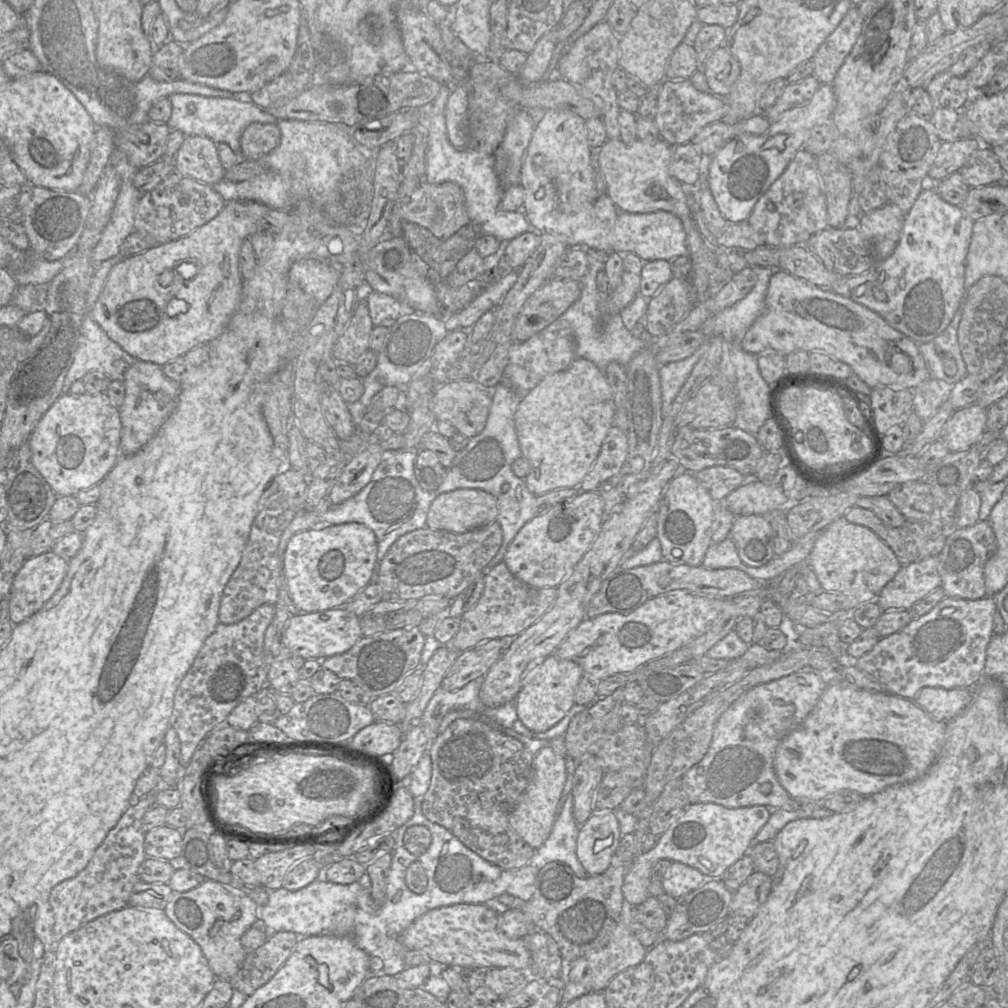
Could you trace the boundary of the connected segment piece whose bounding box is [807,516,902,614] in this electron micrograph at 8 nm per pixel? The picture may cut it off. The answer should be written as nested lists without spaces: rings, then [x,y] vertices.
[[[844,516],[836,519],[822,531],[807,559],[825,592],[840,592],[849,598],[846,613],[876,599],[884,586],[901,568],[893,550],[872,530],[850,523]]]

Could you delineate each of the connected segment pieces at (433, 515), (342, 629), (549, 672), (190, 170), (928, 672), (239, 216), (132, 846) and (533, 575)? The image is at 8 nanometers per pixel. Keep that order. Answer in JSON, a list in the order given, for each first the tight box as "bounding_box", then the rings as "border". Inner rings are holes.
[{"bounding_box":[426,489,496,533],"border":[[[480,489],[442,493],[431,503],[426,526],[432,530],[464,533],[496,520],[496,498]]]},{"bounding_box":[283,607,361,660],"border":[[[344,607],[291,614],[283,631],[283,643],[290,651],[304,659],[316,660],[348,651],[361,637],[359,617]]]},{"bounding_box":[514,655,584,732],"border":[[[549,655],[528,674],[514,701],[518,719],[533,732],[544,732],[558,723],[575,704],[575,694],[584,674],[582,667],[568,659]]]},{"bounding_box":[174,135,225,185],"border":[[[189,135],[184,139],[174,159],[174,169],[180,175],[213,185],[225,177],[217,144],[208,137]]]},{"bounding_box":[855,596,997,699],"border":[[[992,596],[976,600],[945,597],[929,612],[912,619],[900,631],[880,638],[870,652],[855,660],[855,666],[875,678],[885,692],[906,699],[914,699],[924,687],[972,688],[984,676],[986,649],[993,636],[993,617],[996,611],[997,606]]]},{"bounding_box":[87,201,260,366],"border":[[[244,201],[226,202],[225,206],[218,215],[204,225],[195,229],[190,234],[173,241],[157,244],[142,253],[121,259],[111,268],[98,300],[87,314],[89,314],[91,318],[103,329],[111,340],[120,345],[121,348],[128,354],[140,360],[150,361],[160,366],[163,366],[180,355],[191,351],[199,345],[207,344],[219,337],[226,329],[232,316],[238,310],[243,297],[244,281],[239,269],[239,253],[241,244],[245,239],[250,238],[253,233],[260,229],[257,224],[244,213],[244,204]],[[183,263],[194,264],[196,266],[197,275],[193,279],[186,280],[178,273],[177,269]]]},{"bounding_box":[49,792,156,944],"border":[[[156,792],[134,799],[117,825],[109,831],[96,849],[88,865],[74,878],[65,880],[52,889],[49,903],[54,916],[52,932],[55,944],[86,923],[129,905],[131,892],[140,881],[139,868],[146,859],[144,851],[146,832],[142,827],[142,819],[155,805]]]},{"bounding_box":[502,492,604,588],"border":[[[580,492],[525,523],[509,544],[502,562],[514,576],[531,586],[557,588],[590,548],[603,521],[604,501],[601,496],[597,492]]]}]

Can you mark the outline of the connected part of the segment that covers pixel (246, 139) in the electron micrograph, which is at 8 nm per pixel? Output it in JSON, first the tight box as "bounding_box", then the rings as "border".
{"bounding_box":[240,122,281,160],"border":[[[253,122],[246,127],[240,139],[241,159],[258,160],[277,147],[281,132],[277,125]]]}

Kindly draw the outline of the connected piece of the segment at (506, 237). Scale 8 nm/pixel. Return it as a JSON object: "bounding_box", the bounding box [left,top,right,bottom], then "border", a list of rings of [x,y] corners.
{"bounding_box":[480,209,528,242],"border":[[[499,209],[493,218],[480,227],[482,234],[492,235],[499,242],[509,242],[528,230],[528,220],[522,212]]]}

